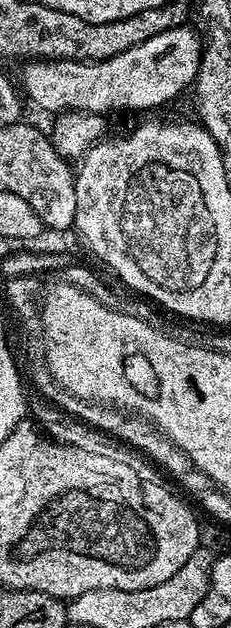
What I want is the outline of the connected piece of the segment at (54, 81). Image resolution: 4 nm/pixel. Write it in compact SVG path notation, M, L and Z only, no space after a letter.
M184 25L181 27L174 27L173 29L169 29L165 33L157 33L157 37L149 37L149 41L145 41L141 45L133 45L133 49L125 49L125 53L117 53L117 57L109 57L108 59L93 59L90 61L84 61L81 59L33 59L33 60L24 62L22 64L22 67L23 67L23 87L24 87L24 88L22 87L22 90L25 92L25 95L26 95L25 90L27 90L28 97L31 98L32 101L35 102L36 105L39 106L41 110L53 111L52 113L76 112L76 111L90 111L92 113L108 113L107 111L123 111L123 110L125 110L125 111L147 111L147 112L143 112L143 113L151 113L151 112L154 112L154 111L151 111L154 109L154 107L159 107L162 105L162 103L167 103L170 101L170 99L177 98L178 95L181 94L182 91L186 89L186 87L188 90L188 88L190 88L192 86L192 84L194 84L195 77L196 77L196 75L199 74L199 63L203 59L203 48L204 48L204 46L205 46L205 43L204 43L204 40L201 38L200 32L198 35L198 33L195 32L193 28L191 28L191 25Z

